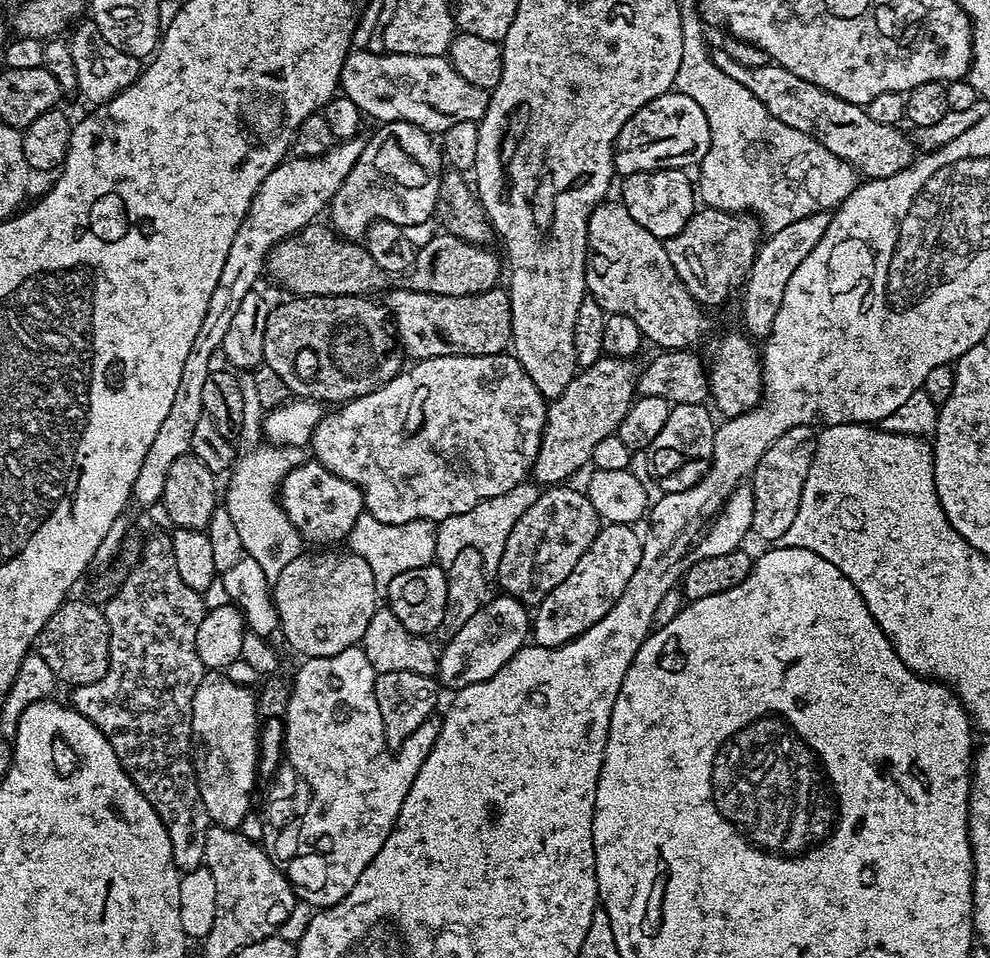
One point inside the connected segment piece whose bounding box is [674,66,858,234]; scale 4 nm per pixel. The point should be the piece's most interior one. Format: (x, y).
(756, 165)

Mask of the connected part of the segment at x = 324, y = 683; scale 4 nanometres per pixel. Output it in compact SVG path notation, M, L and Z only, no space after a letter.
M355 646L342 650L338 654L330 654L329 657L310 657L303 661L304 665L296 672L295 680L291 683L290 691L292 697L288 703L288 712L284 716L284 762L280 765L280 770L276 774L276 779L272 781L267 789L268 801L264 804L264 840L262 847L265 854L272 859L274 866L290 882L293 892L296 893L297 901L311 904L313 909L323 910L342 902L350 890L362 878L362 870L374 862L378 850L386 842L390 830L396 825L398 814L402 810L402 802L406 802L406 794L410 794L410 786L414 786L414 778L418 778L418 770L422 770L422 762L430 754L434 742L440 733L440 720L433 718L422 722L410 738L406 738L399 748L389 748L388 743L384 741L384 719L378 710L378 698L376 697L376 678L377 673L374 666L366 659L363 648Z

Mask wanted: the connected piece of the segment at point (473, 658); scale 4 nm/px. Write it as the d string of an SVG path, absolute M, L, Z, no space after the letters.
M499 595L486 601L478 614L474 614L474 618L470 618L470 622L466 622L466 626L439 649L438 680L443 687L445 684L451 690L459 690L486 682L486 678L494 678L494 674L514 658L517 650L525 647L530 636L529 609L513 596Z

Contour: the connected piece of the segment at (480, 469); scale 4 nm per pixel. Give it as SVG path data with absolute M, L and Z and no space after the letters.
M501 354L499 356L439 356L438 358L430 358L429 360L418 360L411 365L413 368L405 367L401 370L392 381L386 382L382 387L368 393L362 397L355 397L349 400L348 403L341 403L335 410L324 414L321 421L318 422L317 428L314 429L310 441L310 452L314 455L315 463L326 466L326 470L330 470L338 478L342 478L346 482L350 482L354 486L358 486L358 490L364 496L364 511L367 515L378 518L378 522L390 522L391 524L405 524L406 522L414 522L415 520L430 520L439 522L451 515L463 514L468 510L474 509L474 506L480 502L485 502L487 499L495 498L500 494L505 494L508 490L513 490L514 487L529 479L534 462L538 458L538 450L542 442L542 434L544 433L544 425L548 422L548 404L546 403L545 393L538 387L534 386L534 382L530 382L530 374L526 374L526 370L522 370L522 366L516 361L515 355Z

